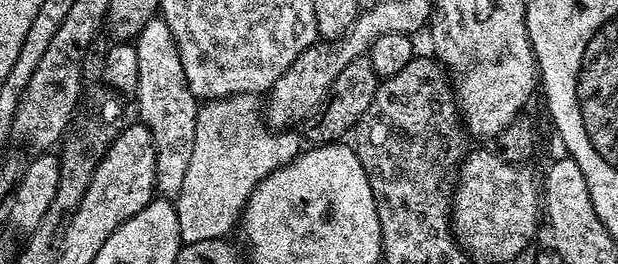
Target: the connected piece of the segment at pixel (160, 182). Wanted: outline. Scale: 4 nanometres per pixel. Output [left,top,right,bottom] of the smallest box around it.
[135,17,199,197]

